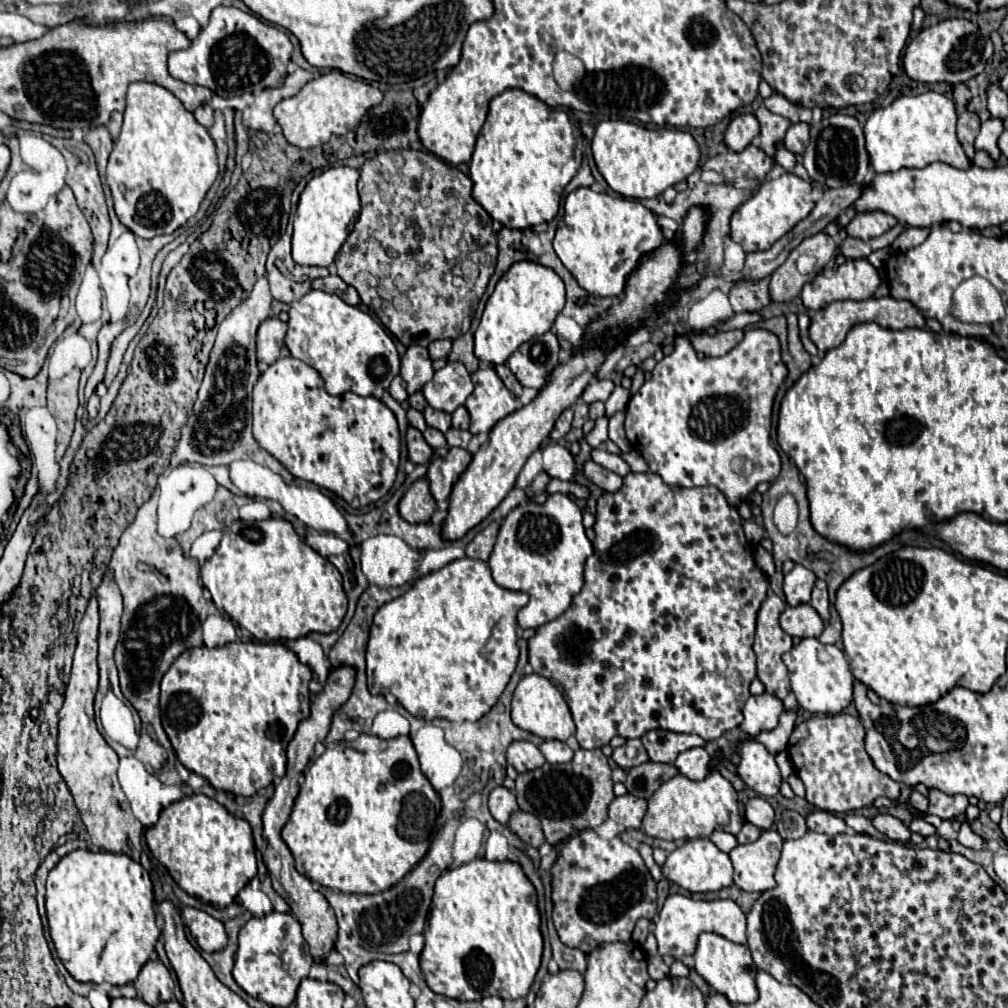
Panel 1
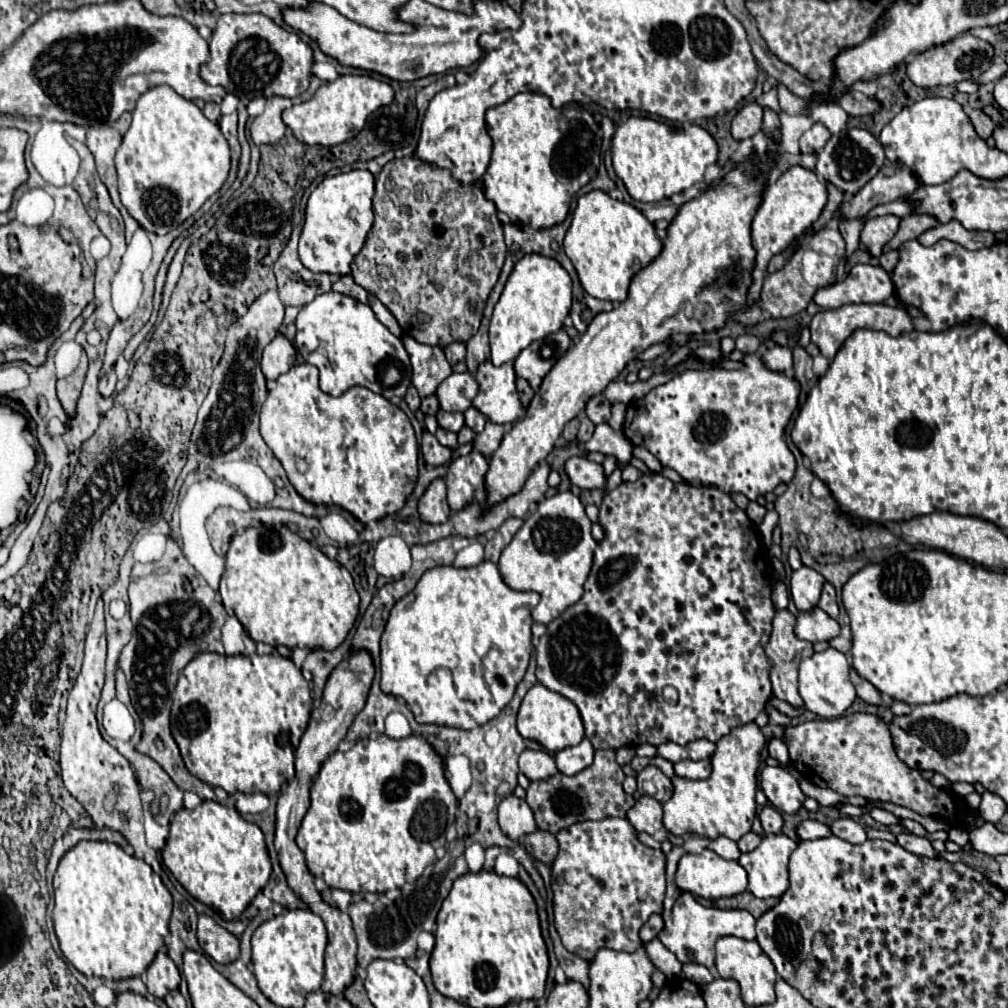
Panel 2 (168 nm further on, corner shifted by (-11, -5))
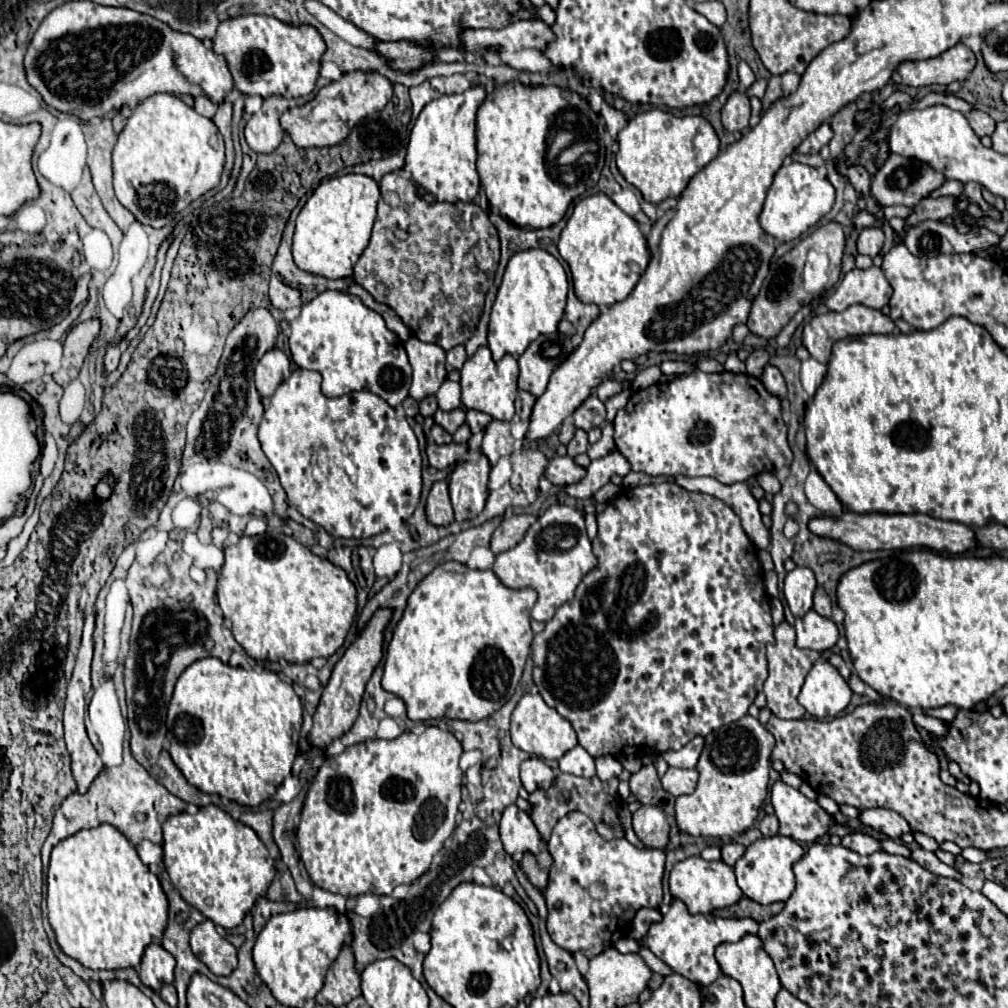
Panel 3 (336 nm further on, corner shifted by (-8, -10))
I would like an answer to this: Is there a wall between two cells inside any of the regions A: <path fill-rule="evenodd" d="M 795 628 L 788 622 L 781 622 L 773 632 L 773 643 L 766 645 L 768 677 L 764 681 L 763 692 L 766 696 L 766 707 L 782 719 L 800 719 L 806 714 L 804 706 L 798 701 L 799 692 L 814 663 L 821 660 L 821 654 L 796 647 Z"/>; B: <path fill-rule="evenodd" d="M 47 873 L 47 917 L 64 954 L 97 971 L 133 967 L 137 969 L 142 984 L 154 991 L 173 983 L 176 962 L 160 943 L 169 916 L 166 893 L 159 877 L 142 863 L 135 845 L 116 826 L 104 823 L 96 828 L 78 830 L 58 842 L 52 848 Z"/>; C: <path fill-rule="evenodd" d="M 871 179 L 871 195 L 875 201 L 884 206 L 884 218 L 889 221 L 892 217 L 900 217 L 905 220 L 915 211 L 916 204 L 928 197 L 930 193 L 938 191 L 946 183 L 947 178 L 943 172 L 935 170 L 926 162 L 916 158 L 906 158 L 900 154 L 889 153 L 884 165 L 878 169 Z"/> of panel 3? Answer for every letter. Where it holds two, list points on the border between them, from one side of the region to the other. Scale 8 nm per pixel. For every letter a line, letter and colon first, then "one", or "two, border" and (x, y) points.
A: one
B: two, border (159, 942), (153, 940), (143, 950), (137, 968)
C: two, border (884, 207), (890, 204), (903, 204), (914, 207)

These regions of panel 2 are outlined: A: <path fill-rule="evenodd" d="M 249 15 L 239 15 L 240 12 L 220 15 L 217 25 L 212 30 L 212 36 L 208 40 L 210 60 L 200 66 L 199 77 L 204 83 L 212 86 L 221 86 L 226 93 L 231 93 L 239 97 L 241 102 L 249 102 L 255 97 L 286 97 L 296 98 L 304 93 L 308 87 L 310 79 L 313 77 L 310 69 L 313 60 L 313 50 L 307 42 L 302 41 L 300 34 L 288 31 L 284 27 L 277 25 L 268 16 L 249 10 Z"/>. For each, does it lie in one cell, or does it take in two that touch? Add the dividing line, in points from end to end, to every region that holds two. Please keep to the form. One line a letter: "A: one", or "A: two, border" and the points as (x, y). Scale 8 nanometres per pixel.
A: one

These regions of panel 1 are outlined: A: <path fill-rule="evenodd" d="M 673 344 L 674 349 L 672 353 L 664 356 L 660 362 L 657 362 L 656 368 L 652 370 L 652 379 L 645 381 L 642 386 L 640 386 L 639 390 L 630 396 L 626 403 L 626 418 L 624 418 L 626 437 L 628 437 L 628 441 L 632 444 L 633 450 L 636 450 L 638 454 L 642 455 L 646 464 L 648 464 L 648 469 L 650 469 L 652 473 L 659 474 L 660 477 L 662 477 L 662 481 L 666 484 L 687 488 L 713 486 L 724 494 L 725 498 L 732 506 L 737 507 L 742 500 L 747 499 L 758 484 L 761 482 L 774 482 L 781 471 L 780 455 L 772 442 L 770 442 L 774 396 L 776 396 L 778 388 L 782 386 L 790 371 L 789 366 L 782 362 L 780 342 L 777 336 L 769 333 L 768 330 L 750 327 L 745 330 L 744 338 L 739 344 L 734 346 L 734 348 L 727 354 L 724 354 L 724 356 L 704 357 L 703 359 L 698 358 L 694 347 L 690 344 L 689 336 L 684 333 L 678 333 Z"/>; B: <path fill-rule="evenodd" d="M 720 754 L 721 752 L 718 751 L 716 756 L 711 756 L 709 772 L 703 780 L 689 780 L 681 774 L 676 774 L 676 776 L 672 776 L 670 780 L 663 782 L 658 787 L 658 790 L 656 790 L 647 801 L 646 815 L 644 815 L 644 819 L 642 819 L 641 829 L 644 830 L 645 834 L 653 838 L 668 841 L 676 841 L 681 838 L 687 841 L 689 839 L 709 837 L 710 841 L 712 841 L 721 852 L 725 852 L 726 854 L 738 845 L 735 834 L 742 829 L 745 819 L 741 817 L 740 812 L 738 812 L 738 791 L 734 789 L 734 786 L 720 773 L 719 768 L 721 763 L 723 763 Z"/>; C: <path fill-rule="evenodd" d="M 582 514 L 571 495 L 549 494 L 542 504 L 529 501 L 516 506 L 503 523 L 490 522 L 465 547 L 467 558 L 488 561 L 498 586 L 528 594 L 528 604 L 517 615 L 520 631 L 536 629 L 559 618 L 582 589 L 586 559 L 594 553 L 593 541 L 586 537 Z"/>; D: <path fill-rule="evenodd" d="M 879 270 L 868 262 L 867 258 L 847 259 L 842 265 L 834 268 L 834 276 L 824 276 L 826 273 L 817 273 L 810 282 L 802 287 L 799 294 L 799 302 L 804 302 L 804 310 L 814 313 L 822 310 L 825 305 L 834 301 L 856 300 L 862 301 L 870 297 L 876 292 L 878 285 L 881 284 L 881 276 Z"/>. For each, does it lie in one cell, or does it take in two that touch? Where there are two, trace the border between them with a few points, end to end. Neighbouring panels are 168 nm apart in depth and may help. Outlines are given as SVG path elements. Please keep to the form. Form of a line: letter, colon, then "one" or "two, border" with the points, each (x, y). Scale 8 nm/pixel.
A: one
B: two, border (734, 835), (728, 831), (716, 829), (709, 837)
C: two, border (501, 523), (494, 542), (488, 560)
D: one

